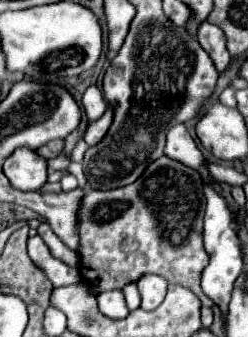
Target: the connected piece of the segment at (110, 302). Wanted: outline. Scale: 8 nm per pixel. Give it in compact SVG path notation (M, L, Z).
M107 290L107 292L101 292L97 296L97 302L99 302L99 310L107 316L107 318L113 318L113 320L119 320L119 318L125 318L129 314L129 308L125 304L125 298L123 298L123 292L121 290Z

